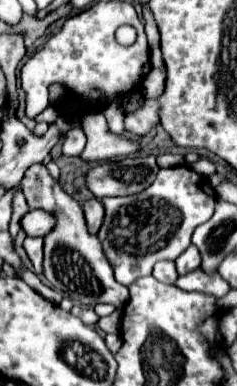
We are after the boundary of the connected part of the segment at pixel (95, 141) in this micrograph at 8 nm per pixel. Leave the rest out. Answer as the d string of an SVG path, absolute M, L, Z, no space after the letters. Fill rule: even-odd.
M91 111L91 113L83 115L81 127L87 135L87 145L81 153L81 159L85 163L111 161L113 157L129 155L129 153L135 153L139 149L137 143L131 143L129 139L123 139L119 135L109 133L103 111Z

